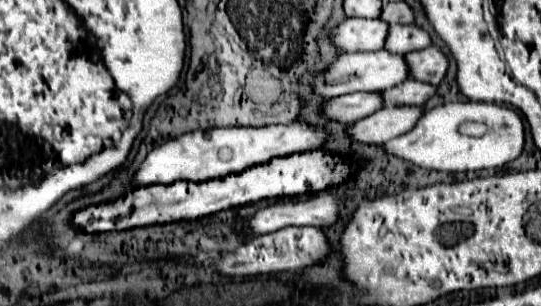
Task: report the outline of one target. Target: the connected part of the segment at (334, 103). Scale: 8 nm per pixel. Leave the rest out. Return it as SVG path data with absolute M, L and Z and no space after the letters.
M349 93L343 97L333 97L327 105L325 105L325 115L341 121L341 123L355 123L371 113L375 113L377 109L381 109L385 105L383 93Z

